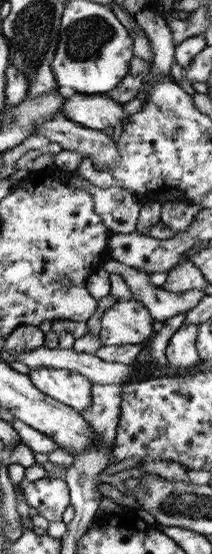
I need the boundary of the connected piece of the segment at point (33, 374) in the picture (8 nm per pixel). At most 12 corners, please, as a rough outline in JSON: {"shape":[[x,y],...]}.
{"shape":[[40,367],[28,375],[39,391],[81,415],[93,385],[80,373]]}

